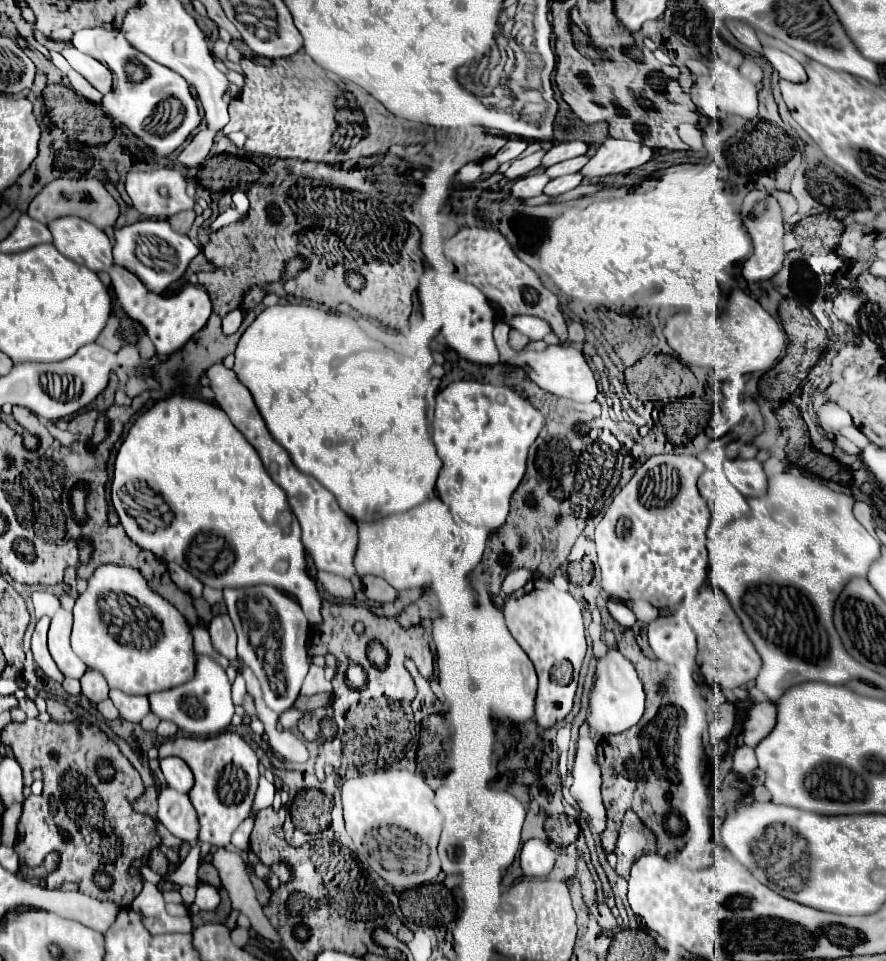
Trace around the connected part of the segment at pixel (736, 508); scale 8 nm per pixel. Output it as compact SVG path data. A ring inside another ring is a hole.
M704 471L698 479L700 495L708 501L712 511L712 525L722 527L722 523L746 515L748 503L740 491L736 491L722 471Z

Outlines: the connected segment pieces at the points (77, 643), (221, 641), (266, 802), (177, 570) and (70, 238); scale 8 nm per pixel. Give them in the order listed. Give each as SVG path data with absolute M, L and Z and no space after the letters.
M100 565L72 612L73 651L90 669L98 669L110 687L164 691L194 675L192 635L186 619L166 599L150 591L138 571Z
M218 615L212 619L208 627L212 647L216 653L226 657L232 665L236 665L236 631L228 615Z
M260 777L260 787L258 787L256 799L254 799L254 813L258 813L264 807L270 807L274 801L274 793L276 793L274 785L266 777Z
M168 563L168 573L170 579L188 595L192 597L202 597L202 583L198 579L194 579L194 575L190 575L188 571L182 571L182 567L178 567L176 563Z
M78 217L54 219L48 225L54 247L78 265L92 271L108 271L112 267L112 243L104 231Z

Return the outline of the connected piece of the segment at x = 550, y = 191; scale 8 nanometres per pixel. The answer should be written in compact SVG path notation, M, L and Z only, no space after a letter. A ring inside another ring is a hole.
M572 173L572 175L564 175L564 177L558 177L558 179L552 179L544 187L544 195L558 197L558 195L562 195L562 193L572 191L574 187L578 187L580 181L582 181L582 173Z

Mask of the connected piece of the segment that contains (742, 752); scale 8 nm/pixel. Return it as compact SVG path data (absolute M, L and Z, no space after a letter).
M738 747L734 753L734 767L732 771L740 773L740 771L752 771L752 763L756 763L756 755L754 749L750 747Z

